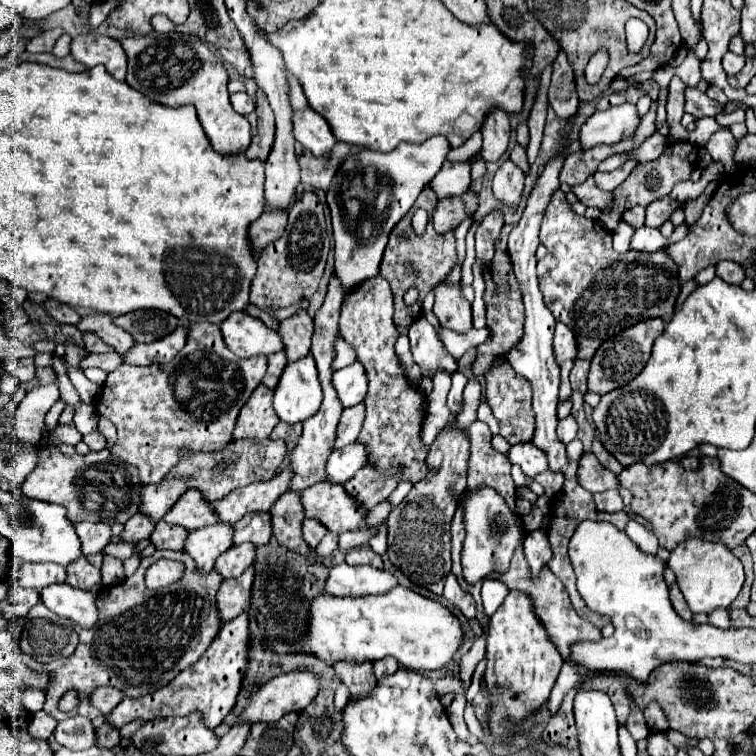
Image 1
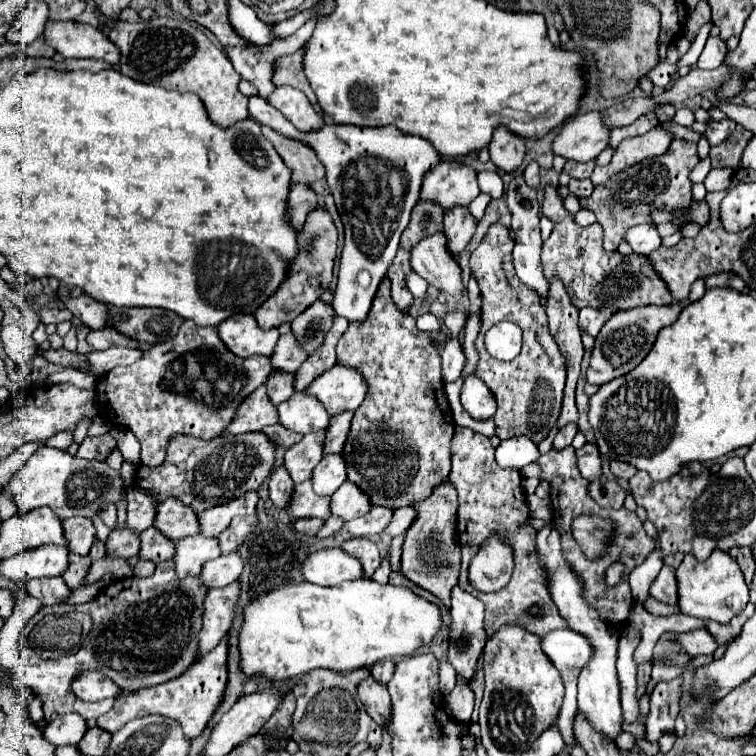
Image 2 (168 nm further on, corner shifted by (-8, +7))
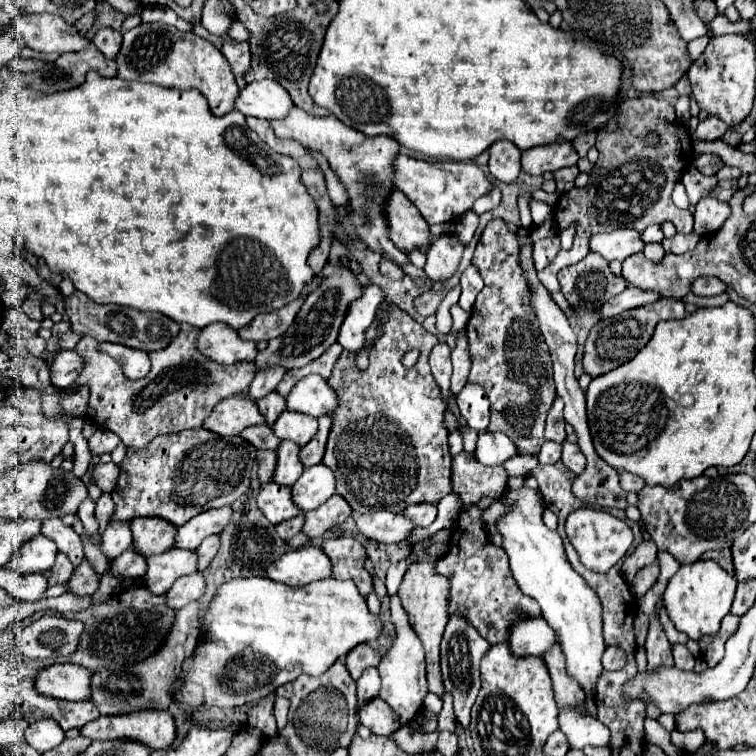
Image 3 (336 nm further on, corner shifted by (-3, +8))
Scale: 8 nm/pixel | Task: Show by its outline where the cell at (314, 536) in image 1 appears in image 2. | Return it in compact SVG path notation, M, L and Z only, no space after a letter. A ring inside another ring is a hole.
M300 518L300 520L294 520L296 532L306 534L306 536L316 536L316 532L322 528L322 524L324 522L320 518Z

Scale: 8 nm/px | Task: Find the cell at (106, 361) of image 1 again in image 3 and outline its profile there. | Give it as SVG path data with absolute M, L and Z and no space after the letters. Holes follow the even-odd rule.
M37 335L31 337L31 339L27 339L25 345L27 345L27 351L31 355L35 355L35 357L41 357L45 353L45 341L41 337L37 337Z

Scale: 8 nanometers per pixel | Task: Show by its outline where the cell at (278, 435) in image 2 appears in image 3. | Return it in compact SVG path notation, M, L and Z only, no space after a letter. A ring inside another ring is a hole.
M267 425L247 427L247 429L243 429L241 437L245 441L249 441L255 449L271 449L271 451L277 451L279 449L279 443L281 443L281 439Z

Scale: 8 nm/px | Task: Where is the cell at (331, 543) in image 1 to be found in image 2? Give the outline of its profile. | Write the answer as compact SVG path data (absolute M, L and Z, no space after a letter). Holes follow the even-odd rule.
M372 508L366 516L350 520L344 524L344 530L352 536L378 536L384 532L384 528L390 524L392 510L388 508Z

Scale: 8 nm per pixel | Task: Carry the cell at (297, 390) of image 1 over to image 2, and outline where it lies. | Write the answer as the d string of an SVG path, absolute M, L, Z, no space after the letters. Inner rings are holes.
M296 392L288 402L282 402L278 406L278 416L284 428L302 436L328 428L330 420L324 406L318 400L312 400L312 396L304 396L304 392Z

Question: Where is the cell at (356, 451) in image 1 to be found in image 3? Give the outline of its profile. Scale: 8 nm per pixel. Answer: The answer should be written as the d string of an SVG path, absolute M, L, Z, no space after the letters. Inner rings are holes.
M323 463L315 467L305 467L303 475L293 485L293 499L303 513L317 509L335 493L335 475Z

